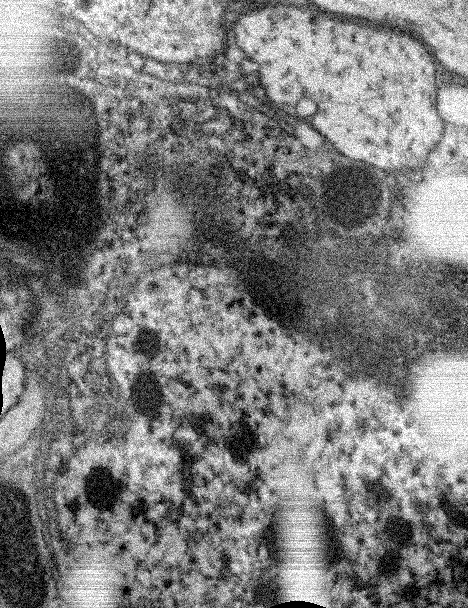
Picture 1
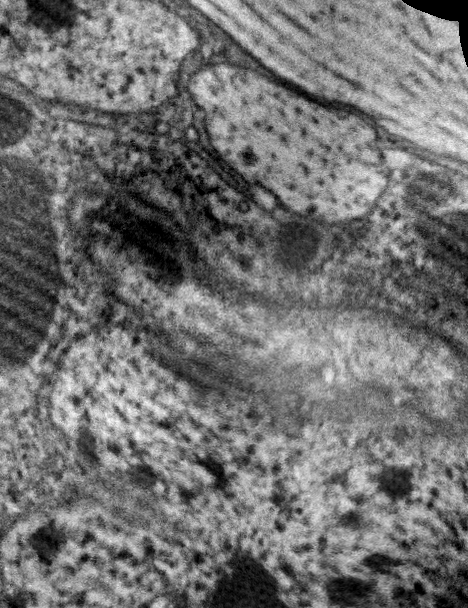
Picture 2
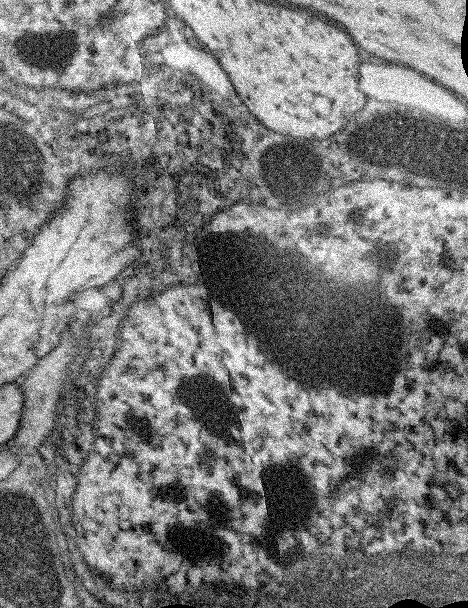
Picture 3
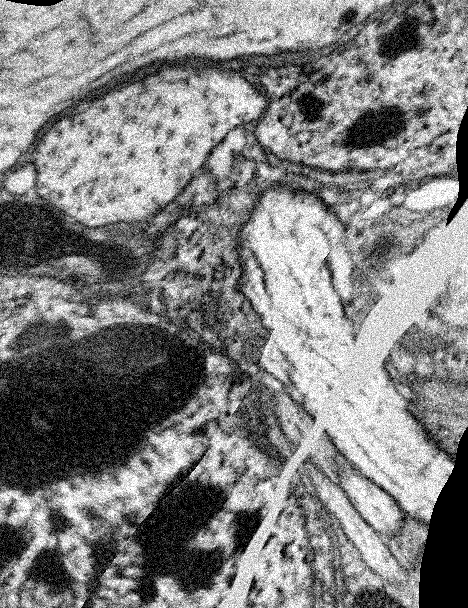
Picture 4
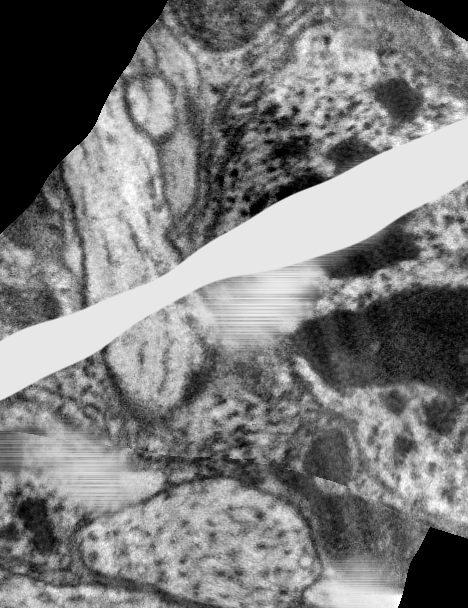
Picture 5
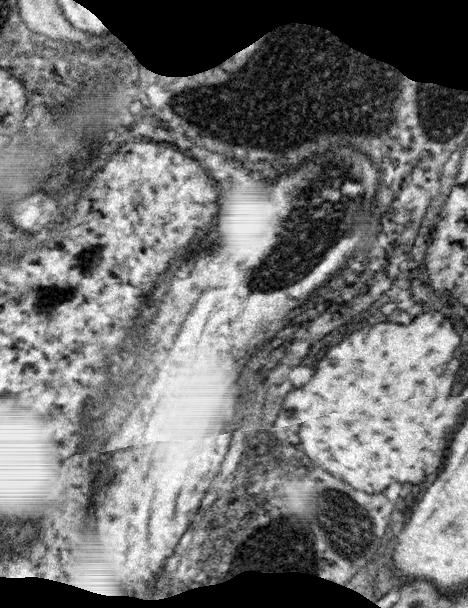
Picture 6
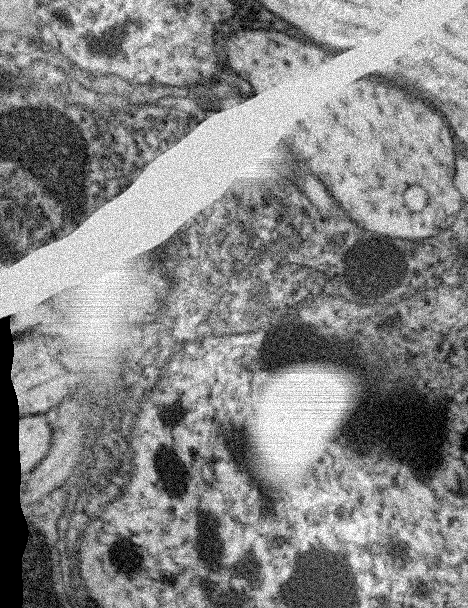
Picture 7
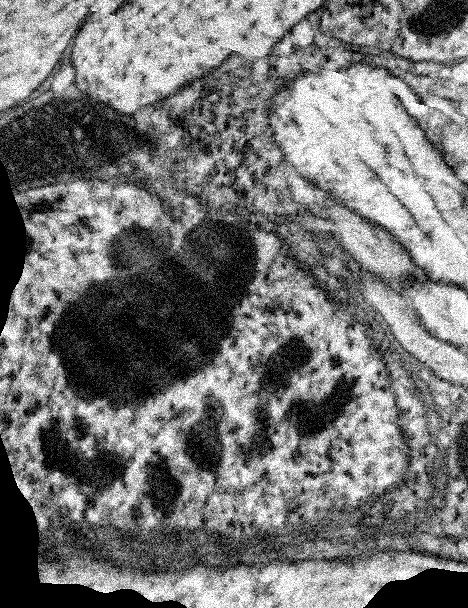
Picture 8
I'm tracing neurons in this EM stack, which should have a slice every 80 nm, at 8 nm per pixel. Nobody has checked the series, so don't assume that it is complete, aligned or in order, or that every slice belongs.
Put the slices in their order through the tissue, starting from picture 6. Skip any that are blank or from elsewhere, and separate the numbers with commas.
6, 2, 1, 7, 3, 5, 4, 8

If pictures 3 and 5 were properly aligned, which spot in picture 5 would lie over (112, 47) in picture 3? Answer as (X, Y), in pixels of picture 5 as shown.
(52, 481)

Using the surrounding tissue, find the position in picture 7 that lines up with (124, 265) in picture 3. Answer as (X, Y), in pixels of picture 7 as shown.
(185, 311)

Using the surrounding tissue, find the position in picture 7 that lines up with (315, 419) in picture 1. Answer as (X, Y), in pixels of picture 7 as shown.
(334, 479)

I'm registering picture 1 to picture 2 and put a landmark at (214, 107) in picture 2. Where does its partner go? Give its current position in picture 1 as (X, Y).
(266, 58)

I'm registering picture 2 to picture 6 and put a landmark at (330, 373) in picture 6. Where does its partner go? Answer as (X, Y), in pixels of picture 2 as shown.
(267, 181)

